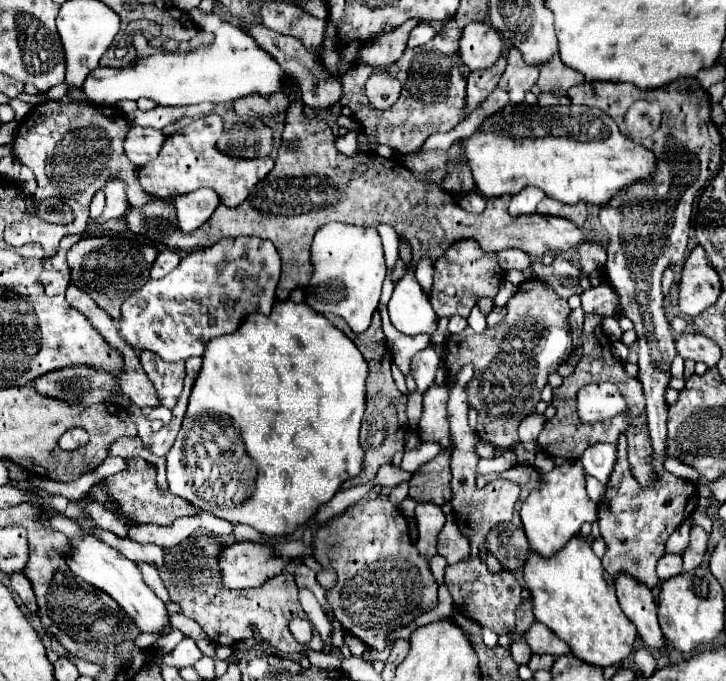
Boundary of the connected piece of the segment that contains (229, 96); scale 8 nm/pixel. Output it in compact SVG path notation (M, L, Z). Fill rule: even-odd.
M198 8L190 10L190 16L198 28L214 32L218 38L222 38L222 46L218 46L214 40L212 44L192 48L188 52L168 52L150 46L146 38L137 32L132 40L132 46L137 52L136 62L126 68L94 68L82 84L84 94L98 106L114 106L120 100L138 100L140 96L150 98L160 106L190 106L202 102L230 104L250 94L258 94L268 100L272 94L280 92L284 82L282 68L278 62L274 62L274 58L270 58L270 54L266 54L264 48L258 46L250 34L238 26L230 26L216 14L204 16L198 12Z

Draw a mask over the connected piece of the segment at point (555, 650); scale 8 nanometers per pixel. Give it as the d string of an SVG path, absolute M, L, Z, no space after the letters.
M540 622L532 624L532 628L526 632L526 640L528 640L528 646L534 654L562 656L562 654L570 652L566 642L562 642L558 636L554 636L554 632L550 628L542 626Z

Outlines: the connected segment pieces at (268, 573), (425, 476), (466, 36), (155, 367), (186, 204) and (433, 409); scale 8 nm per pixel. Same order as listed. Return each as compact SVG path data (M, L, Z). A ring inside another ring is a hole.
M236 542L220 550L218 558L220 586L226 590L252 588L264 584L268 578L278 576L286 560L274 556L272 546L256 542Z
M432 458L414 472L410 480L410 496L418 502L434 502L442 506L450 502L450 464L442 464L442 458Z
M472 22L460 38L460 56L470 70L484 70L502 54L502 38L486 22Z
M149 350L141 351L139 356L141 365L150 381L152 381L156 394L158 394L158 406L174 408L184 386L184 362L164 362L158 355Z
M198 188L190 194L176 198L176 210L178 210L178 226L182 232L194 232L198 226L202 226L212 212L218 208L220 196L216 190L210 188Z
M432 384L424 392L424 414L420 418L418 430L420 440L438 442L442 448L450 450L450 424L446 414L448 388L444 384Z

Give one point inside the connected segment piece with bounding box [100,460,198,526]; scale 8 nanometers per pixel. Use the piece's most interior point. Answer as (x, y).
(134, 491)

